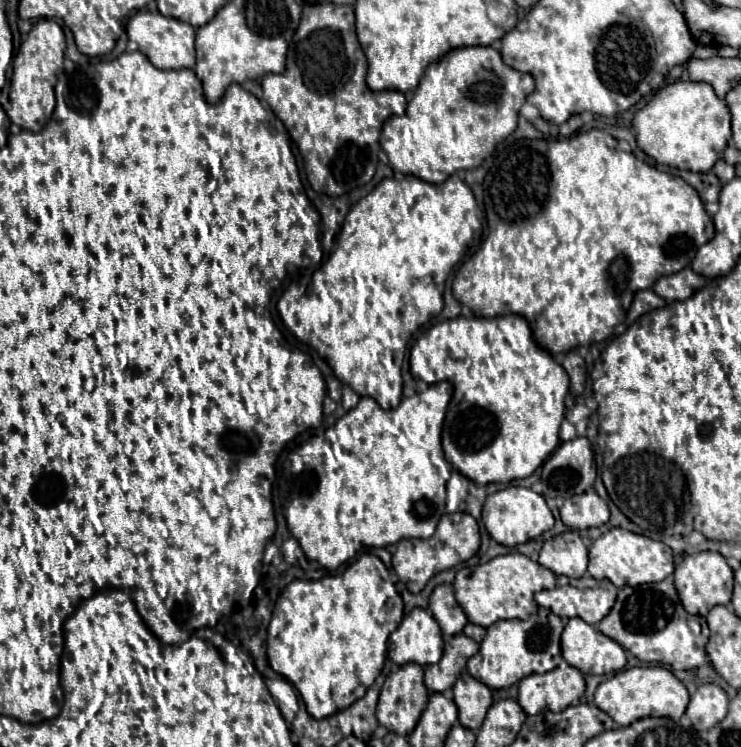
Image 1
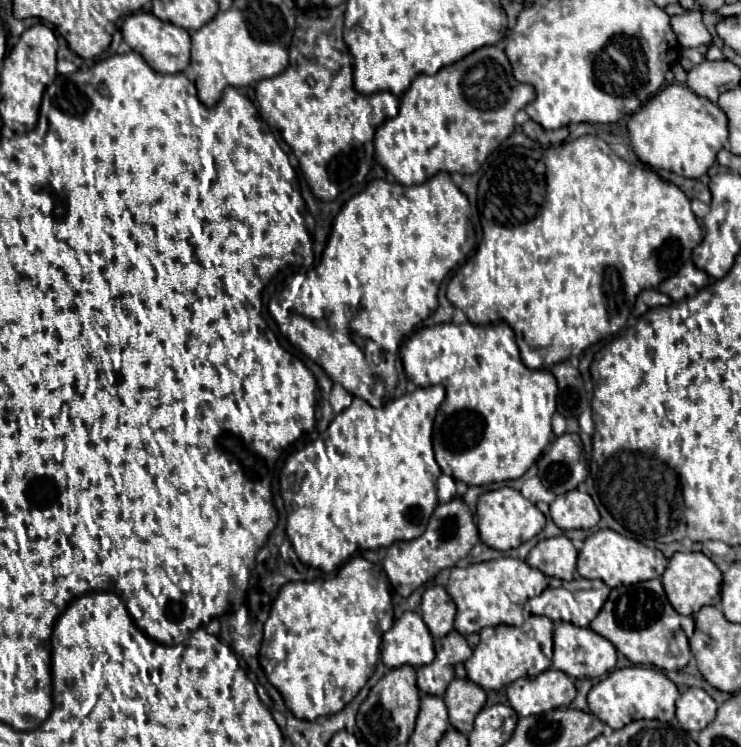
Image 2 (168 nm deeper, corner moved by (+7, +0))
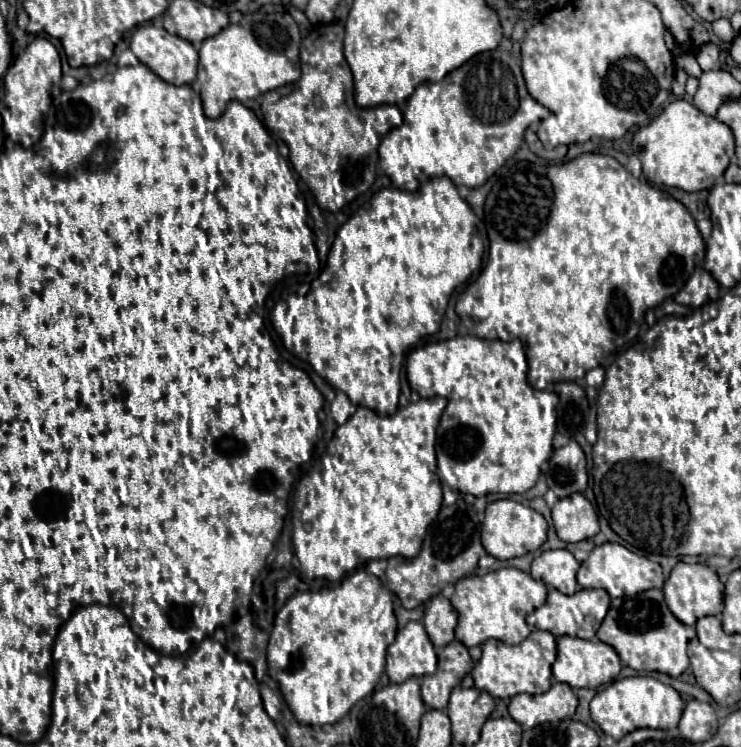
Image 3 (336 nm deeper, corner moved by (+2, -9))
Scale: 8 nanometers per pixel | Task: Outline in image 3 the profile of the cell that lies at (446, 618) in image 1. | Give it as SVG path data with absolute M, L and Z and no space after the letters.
M436 595L428 601L422 625L434 647L444 647L454 639L456 623L458 615L444 595Z

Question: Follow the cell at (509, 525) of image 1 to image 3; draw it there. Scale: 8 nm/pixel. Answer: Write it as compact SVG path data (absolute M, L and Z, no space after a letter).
M512 499L494 501L486 507L486 519L482 523L482 545L492 557L500 561L520 557L528 551L536 551L546 541L546 537L548 537L548 523L532 507L526 507Z

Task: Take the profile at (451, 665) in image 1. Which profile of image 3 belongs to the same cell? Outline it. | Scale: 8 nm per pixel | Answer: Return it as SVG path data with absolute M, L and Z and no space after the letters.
M452 641L448 647L438 649L438 671L422 677L422 701L432 709L444 711L452 689L460 685L462 677L468 675L472 667L474 663L468 649L460 641Z

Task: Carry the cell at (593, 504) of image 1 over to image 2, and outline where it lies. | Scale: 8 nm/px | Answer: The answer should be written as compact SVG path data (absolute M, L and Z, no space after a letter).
M571 490L551 502L551 518L561 530L593 528L599 522L599 510L587 492Z

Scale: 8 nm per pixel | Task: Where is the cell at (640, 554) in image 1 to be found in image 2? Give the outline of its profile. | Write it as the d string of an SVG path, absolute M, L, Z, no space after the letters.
M599 530L585 540L583 550L579 552L577 572L583 578L589 578L589 580L599 578L609 588L615 588L615 586L631 586L637 582L659 578L665 572L667 562L669 560L657 548L649 548L633 538L615 532L615 530Z

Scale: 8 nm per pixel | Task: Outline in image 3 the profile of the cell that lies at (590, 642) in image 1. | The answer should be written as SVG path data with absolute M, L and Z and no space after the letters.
M558 637L558 657L552 665L552 677L560 683L566 683L570 687L600 687L606 683L612 683L620 673L620 657L618 653L602 643L602 641L584 641L576 637Z

